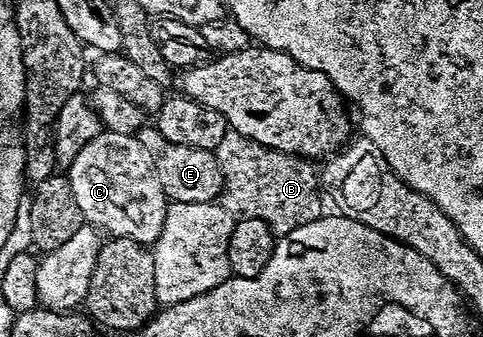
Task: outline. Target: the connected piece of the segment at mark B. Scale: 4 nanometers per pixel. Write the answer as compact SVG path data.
M228 129L225 140L213 153L223 172L221 205L236 219L265 220L265 224L269 224L276 235L286 236L289 232L293 232L293 228L323 217L325 207L323 207L323 198L319 195L321 178L317 170L311 167L314 165L308 159L274 150L265 144L257 144L257 140L249 136L241 136L241 132L232 129Z

